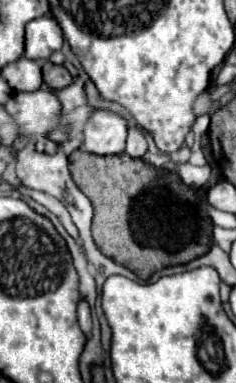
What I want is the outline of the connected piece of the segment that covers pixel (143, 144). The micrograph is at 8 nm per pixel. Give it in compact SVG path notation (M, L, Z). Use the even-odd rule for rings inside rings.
M129 128L125 152L131 158L141 158L147 152L147 140L145 140L145 136L143 136L143 132L139 128Z

